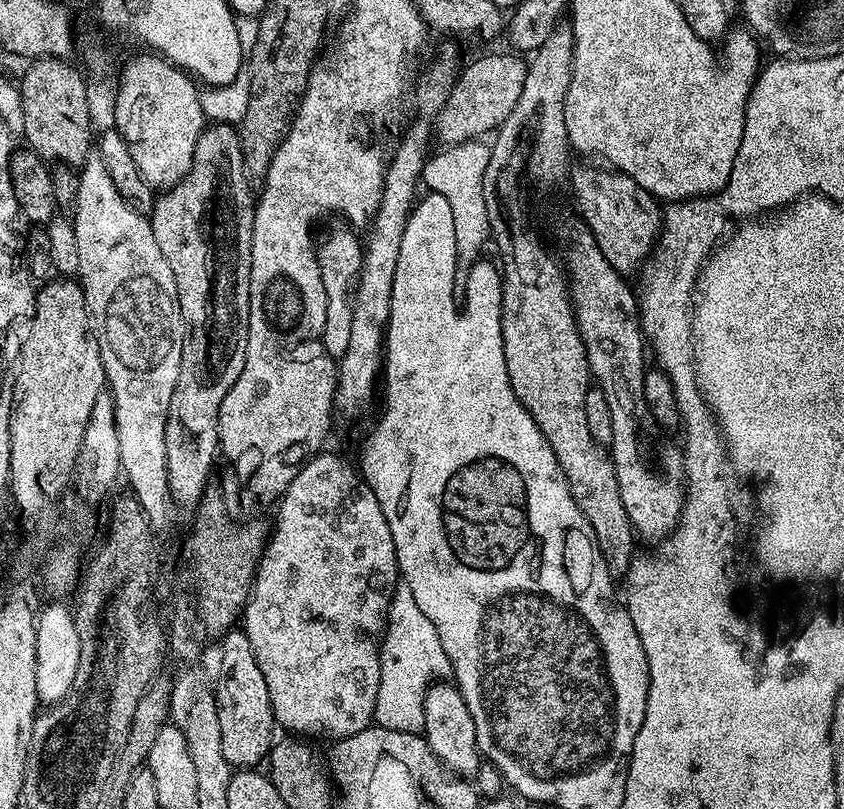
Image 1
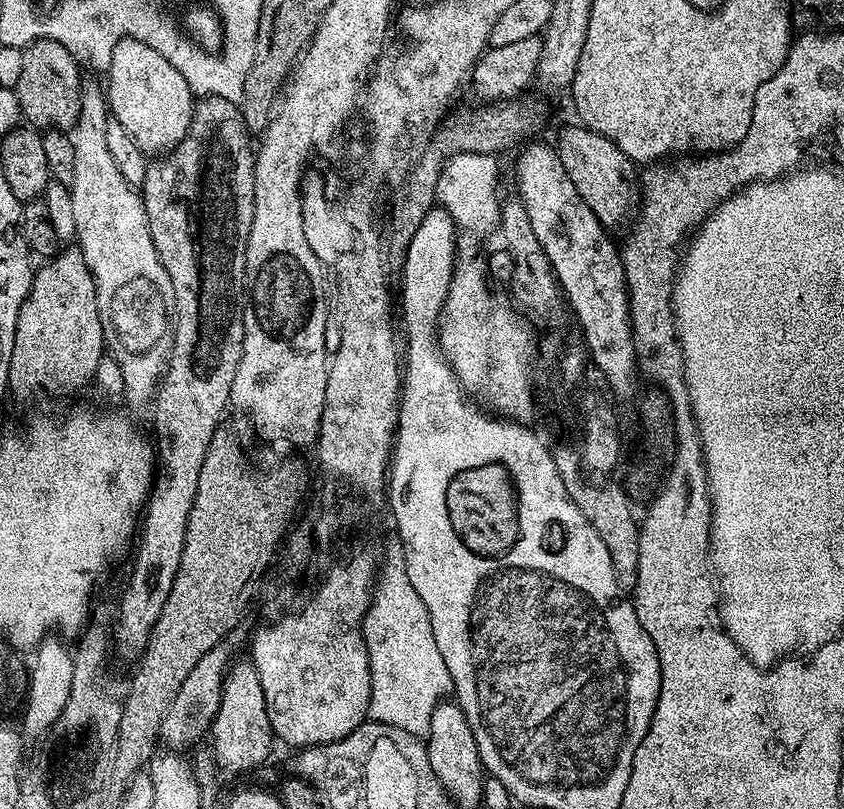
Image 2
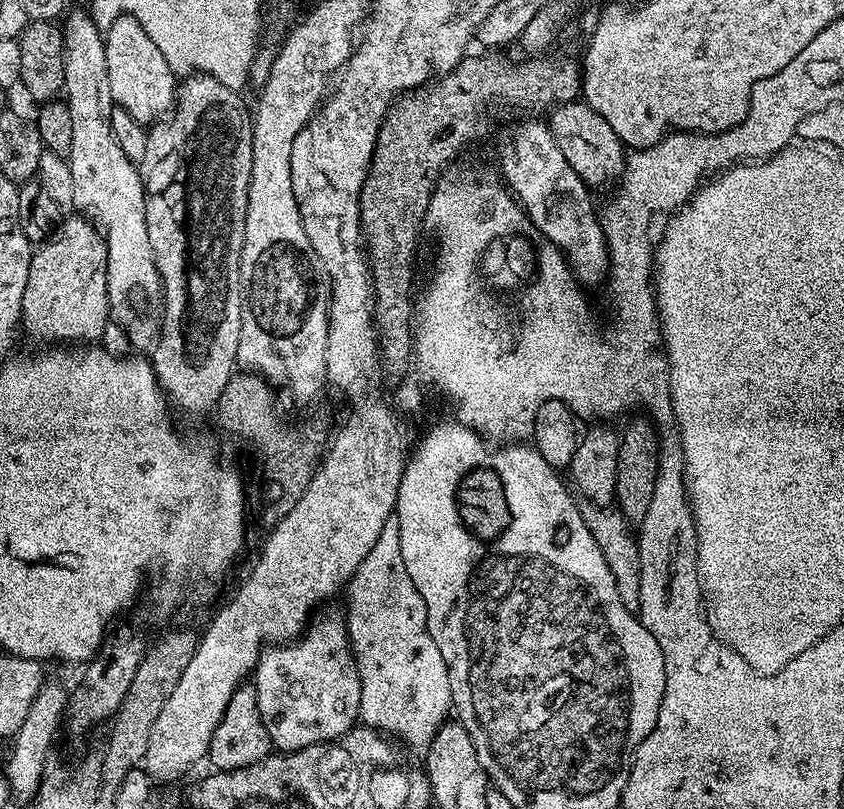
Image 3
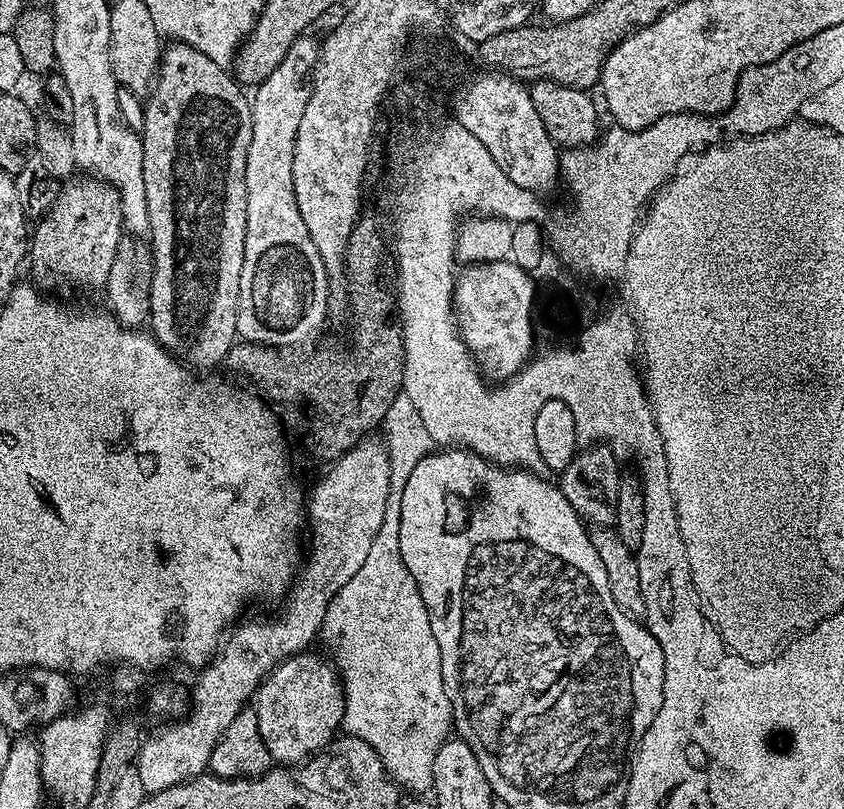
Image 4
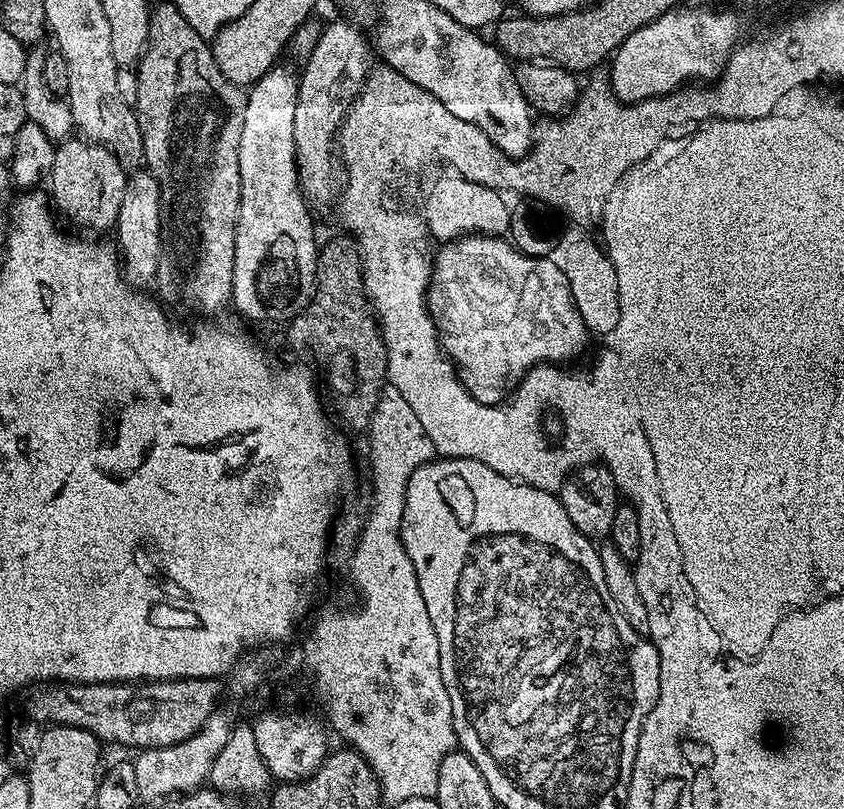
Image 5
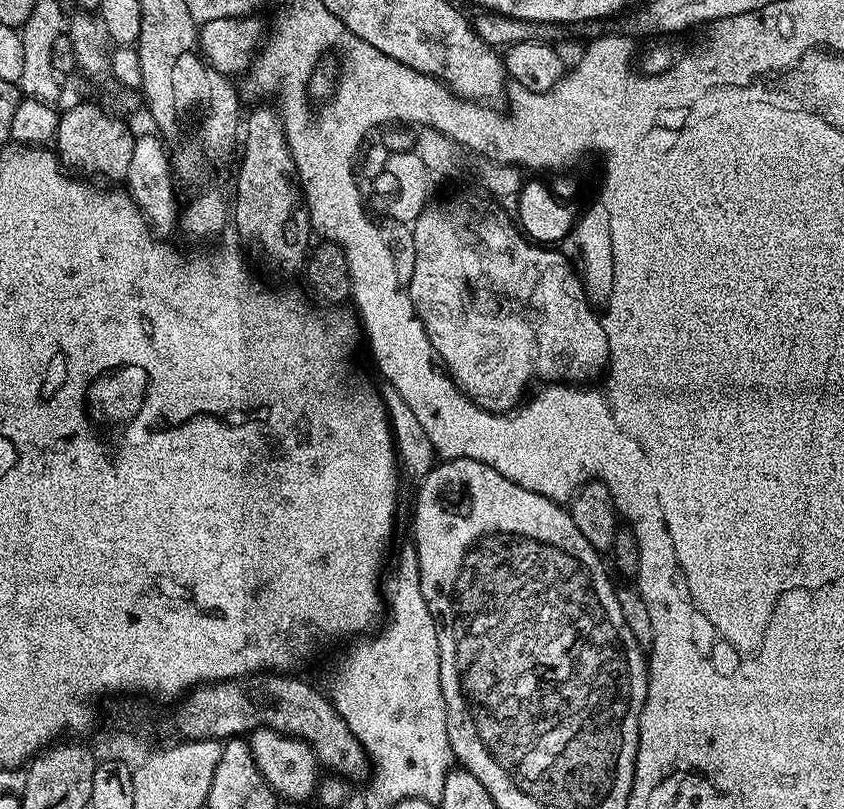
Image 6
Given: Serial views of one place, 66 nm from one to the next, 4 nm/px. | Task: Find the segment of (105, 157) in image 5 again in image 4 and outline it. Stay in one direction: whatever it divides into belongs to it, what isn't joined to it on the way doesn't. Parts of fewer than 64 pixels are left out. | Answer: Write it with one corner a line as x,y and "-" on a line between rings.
72,178
57,191
56,200
50,212
47,213
48,228
40,228
30,236
30,264
32,272
45,284
52,288
55,284
73,284
76,288
103,289
110,278
111,264
115,260
117,248
122,243
120,235
126,232
124,226
124,211
118,190
107,180
87,178
76,180

